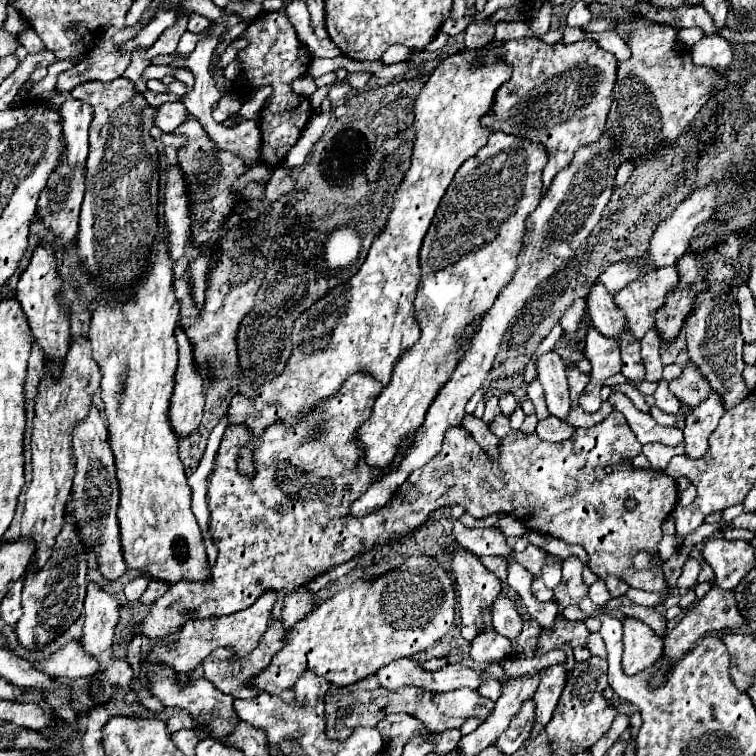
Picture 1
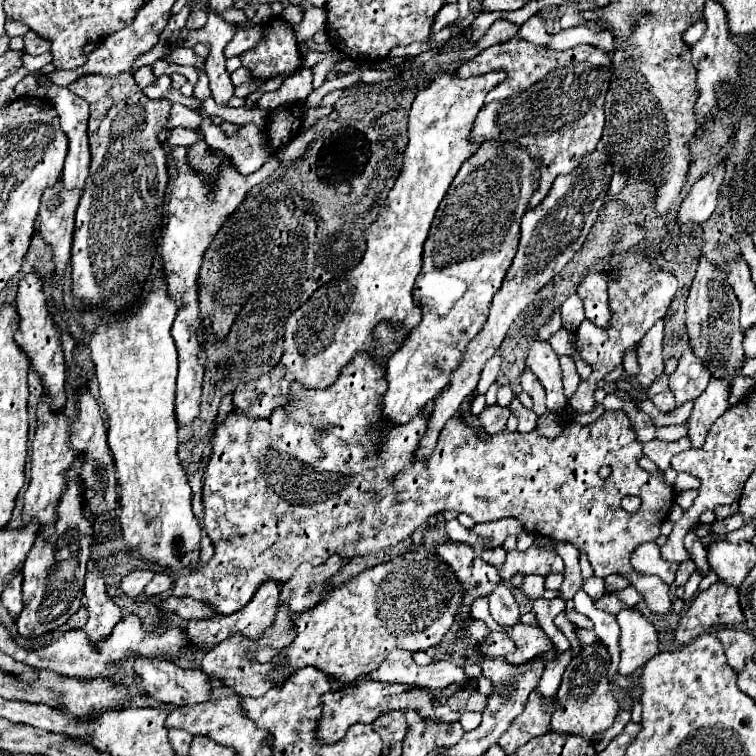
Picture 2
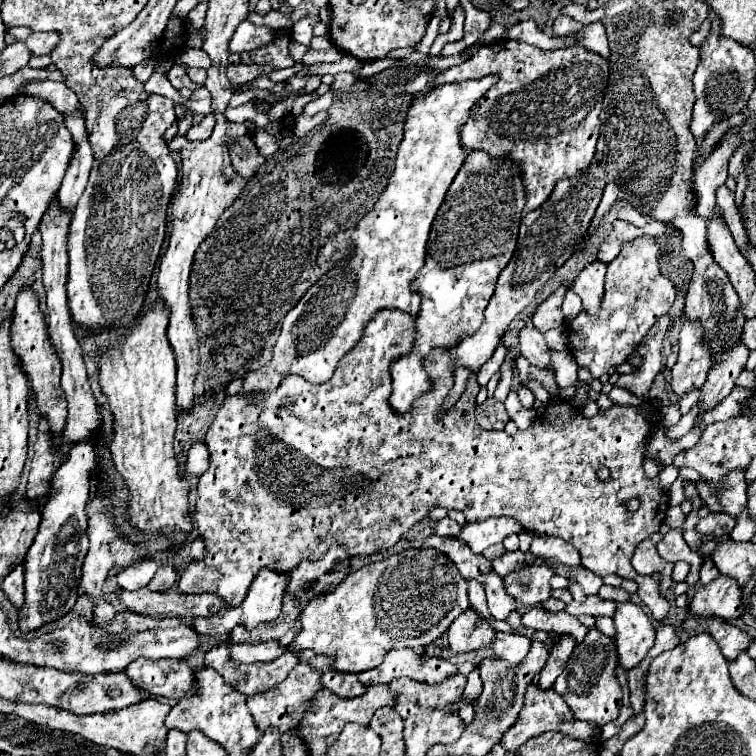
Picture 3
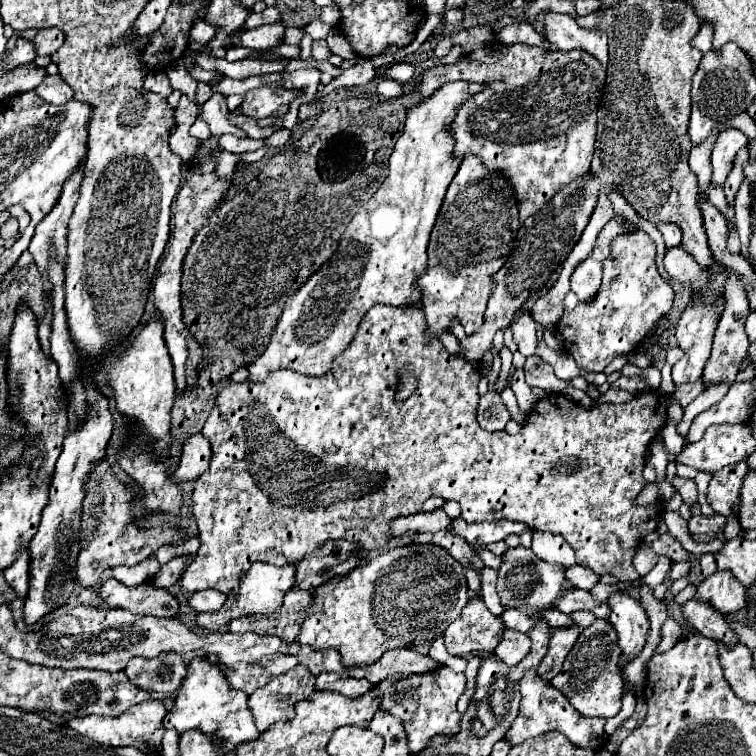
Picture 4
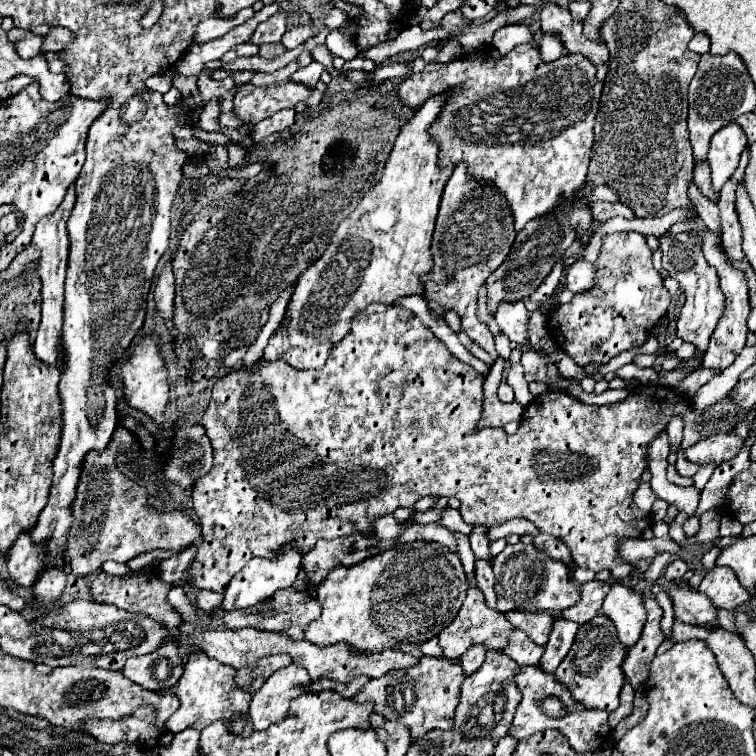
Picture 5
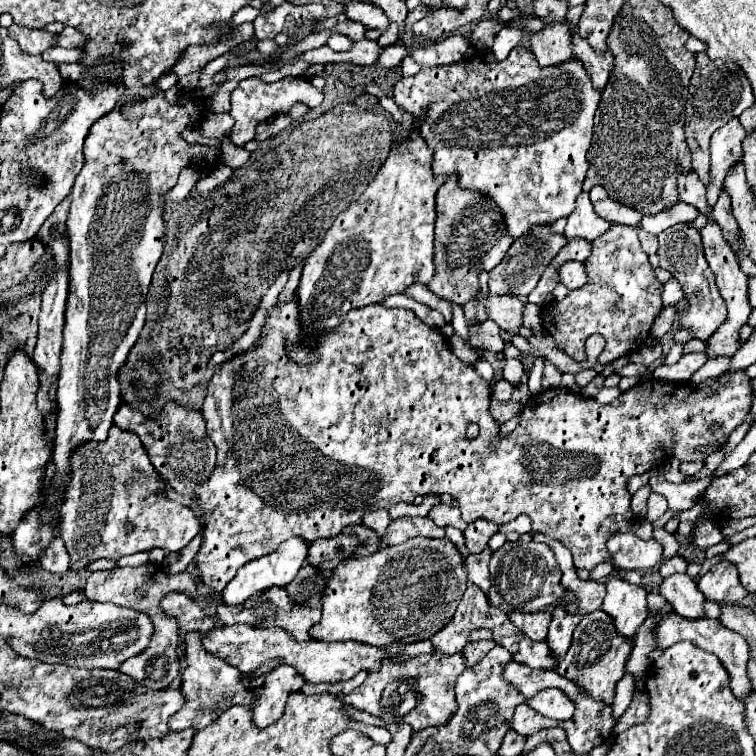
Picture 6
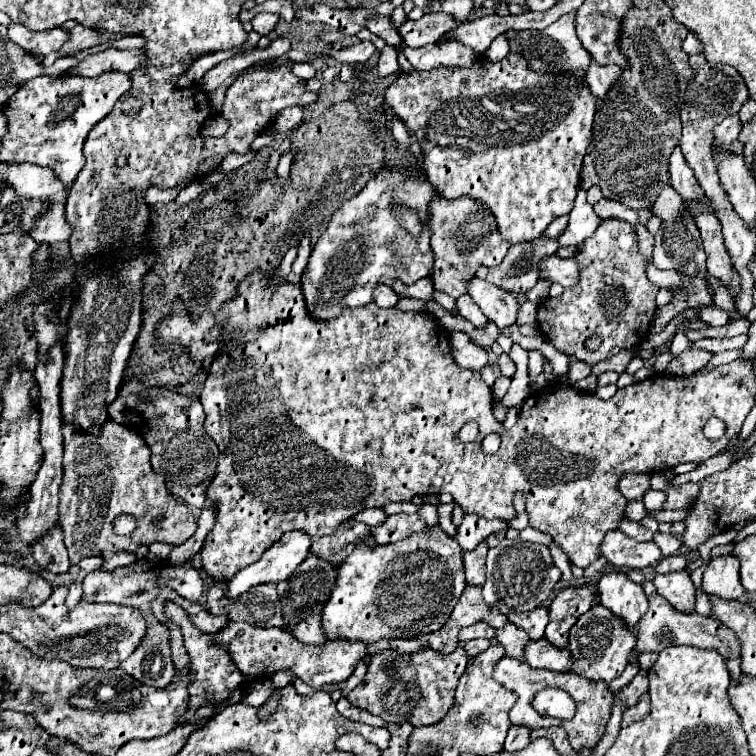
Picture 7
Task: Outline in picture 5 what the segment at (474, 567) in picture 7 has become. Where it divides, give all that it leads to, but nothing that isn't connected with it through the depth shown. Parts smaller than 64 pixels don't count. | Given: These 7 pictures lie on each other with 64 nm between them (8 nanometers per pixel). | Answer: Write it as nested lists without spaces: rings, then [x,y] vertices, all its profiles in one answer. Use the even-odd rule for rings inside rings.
[[[476,560],[476,568],[474,568],[474,578],[476,578],[476,586],[484,592],[486,596],[486,604],[490,608],[496,606],[496,594],[494,594],[494,574],[492,574],[492,566],[488,560]]]

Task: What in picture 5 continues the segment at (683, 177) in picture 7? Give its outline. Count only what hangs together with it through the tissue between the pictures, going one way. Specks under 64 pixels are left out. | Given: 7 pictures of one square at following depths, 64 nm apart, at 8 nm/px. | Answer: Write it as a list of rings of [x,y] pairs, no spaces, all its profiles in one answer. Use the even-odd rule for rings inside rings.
[[[692,180],[690,182],[690,188],[688,188],[688,198],[694,206],[694,212],[704,220],[706,224],[706,230],[714,230],[714,232],[720,232],[720,218],[718,218],[718,206],[708,200],[700,188],[696,186],[696,182]]]

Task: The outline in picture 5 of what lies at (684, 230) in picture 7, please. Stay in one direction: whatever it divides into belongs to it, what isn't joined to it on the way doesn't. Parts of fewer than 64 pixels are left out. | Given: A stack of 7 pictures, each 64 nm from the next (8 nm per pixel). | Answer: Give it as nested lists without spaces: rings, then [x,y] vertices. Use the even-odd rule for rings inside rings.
[[[680,232],[680,234],[662,234],[660,238],[660,250],[662,250],[662,268],[668,270],[668,274],[680,282],[682,292],[686,294],[686,302],[680,310],[678,316],[678,336],[684,342],[692,342],[698,346],[696,354],[704,354],[708,348],[708,340],[712,336],[712,330],[720,322],[724,314],[724,294],[718,286],[716,270],[708,266],[702,246],[696,242],[696,238],[690,232]]]

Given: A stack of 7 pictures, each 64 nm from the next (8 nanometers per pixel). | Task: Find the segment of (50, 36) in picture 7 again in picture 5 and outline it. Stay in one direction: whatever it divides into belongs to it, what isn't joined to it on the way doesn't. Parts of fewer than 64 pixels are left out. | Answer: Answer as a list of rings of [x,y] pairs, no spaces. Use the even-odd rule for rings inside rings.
[[[12,28],[8,32],[8,40],[16,44],[16,52],[20,54],[20,58],[32,58],[42,50],[44,36],[34,34],[30,30],[22,30],[22,28]]]

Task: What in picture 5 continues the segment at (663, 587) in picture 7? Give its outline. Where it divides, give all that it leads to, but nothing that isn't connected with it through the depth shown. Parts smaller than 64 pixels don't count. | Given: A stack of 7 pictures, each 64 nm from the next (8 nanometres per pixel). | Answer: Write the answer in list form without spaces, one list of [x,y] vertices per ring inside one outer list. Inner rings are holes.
[[[670,580],[666,586],[666,594],[674,604],[674,614],[678,620],[686,624],[698,626],[716,626],[716,608],[704,594],[694,590],[686,580]]]

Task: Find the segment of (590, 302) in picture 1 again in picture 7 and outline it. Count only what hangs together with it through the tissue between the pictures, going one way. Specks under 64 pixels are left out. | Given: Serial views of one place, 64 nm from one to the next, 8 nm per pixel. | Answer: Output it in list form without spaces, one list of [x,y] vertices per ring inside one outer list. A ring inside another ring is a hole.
[[[556,254],[546,256],[540,260],[540,278],[558,282],[562,286],[574,286],[578,278],[576,262],[572,258],[560,258]]]

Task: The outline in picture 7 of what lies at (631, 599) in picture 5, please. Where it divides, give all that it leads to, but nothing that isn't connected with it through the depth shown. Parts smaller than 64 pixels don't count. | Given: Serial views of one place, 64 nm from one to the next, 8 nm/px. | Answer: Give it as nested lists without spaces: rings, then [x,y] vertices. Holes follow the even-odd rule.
[[[604,572],[598,580],[598,588],[600,604],[610,608],[630,628],[634,628],[634,624],[640,620],[640,614],[644,614],[648,608],[644,588],[632,582],[624,572]]]

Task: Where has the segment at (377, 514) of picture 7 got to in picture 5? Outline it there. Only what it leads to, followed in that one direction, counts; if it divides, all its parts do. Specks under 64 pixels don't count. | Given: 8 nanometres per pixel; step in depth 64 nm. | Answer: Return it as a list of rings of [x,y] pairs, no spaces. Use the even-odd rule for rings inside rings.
[[[392,514],[380,516],[378,522],[372,520],[372,528],[376,530],[374,534],[378,536],[378,540],[380,540],[384,546],[390,546],[392,538],[396,538],[396,534],[400,532],[400,524],[402,524],[402,522],[396,522]]]

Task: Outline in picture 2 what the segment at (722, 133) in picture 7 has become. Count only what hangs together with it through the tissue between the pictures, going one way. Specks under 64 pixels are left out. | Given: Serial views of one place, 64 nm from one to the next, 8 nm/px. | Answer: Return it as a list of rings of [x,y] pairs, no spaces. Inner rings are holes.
[[[722,160],[718,166],[714,166],[710,172],[706,172],[704,176],[700,176],[692,190],[688,192],[688,196],[684,198],[680,210],[678,210],[678,222],[700,222],[704,224],[714,208],[716,208],[716,198],[718,198],[718,190],[724,184],[724,176],[726,176],[726,162]]]

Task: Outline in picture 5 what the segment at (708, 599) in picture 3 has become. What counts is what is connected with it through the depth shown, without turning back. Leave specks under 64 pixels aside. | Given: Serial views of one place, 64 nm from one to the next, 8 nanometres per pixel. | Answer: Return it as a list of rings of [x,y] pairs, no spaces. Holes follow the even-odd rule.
[[[714,566],[700,582],[698,590],[706,594],[716,608],[726,610],[734,610],[750,598],[750,594],[740,586],[736,574],[728,566]]]

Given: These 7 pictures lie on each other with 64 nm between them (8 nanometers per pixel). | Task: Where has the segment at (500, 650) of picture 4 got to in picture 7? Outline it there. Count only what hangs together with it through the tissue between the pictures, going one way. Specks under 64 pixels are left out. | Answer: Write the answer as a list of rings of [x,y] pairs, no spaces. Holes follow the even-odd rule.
[[[540,638],[536,642],[528,642],[526,646],[526,662],[532,668],[546,668],[546,670],[556,670],[556,672],[566,672],[572,670],[574,658],[568,646],[558,648],[546,638]]]

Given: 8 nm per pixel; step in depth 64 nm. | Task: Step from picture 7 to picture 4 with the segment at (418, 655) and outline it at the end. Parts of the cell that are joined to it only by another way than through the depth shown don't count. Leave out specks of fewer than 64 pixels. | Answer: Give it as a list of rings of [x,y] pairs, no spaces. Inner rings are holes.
[[[440,666],[432,672],[410,674],[410,676],[392,676],[384,682],[372,686],[372,690],[382,694],[380,708],[390,710],[392,716],[400,716],[404,730],[408,734],[410,752],[420,752],[428,740],[436,734],[456,734],[460,712],[456,710],[456,702],[466,688],[466,676],[450,670],[448,666]]]

